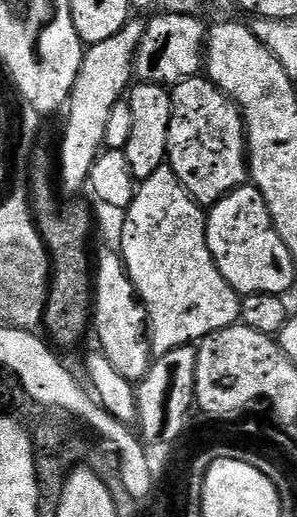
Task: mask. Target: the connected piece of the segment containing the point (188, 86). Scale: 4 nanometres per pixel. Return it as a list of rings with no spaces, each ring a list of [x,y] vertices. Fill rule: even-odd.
[[[206,77],[175,83],[170,91],[172,117],[168,129],[168,166],[203,209],[220,202],[248,179],[246,125],[238,106]]]

